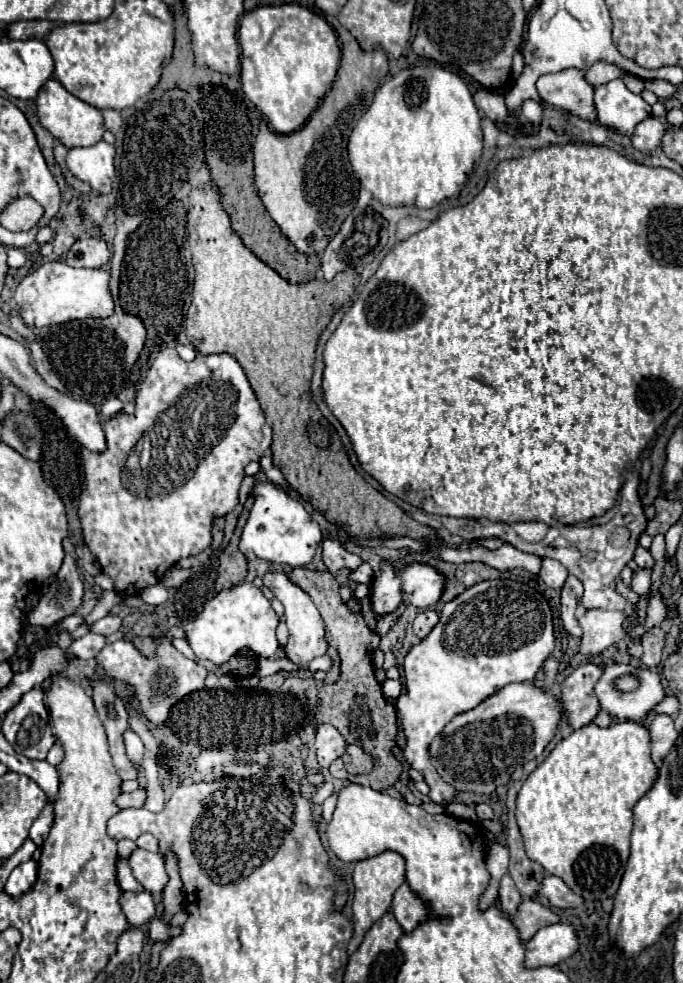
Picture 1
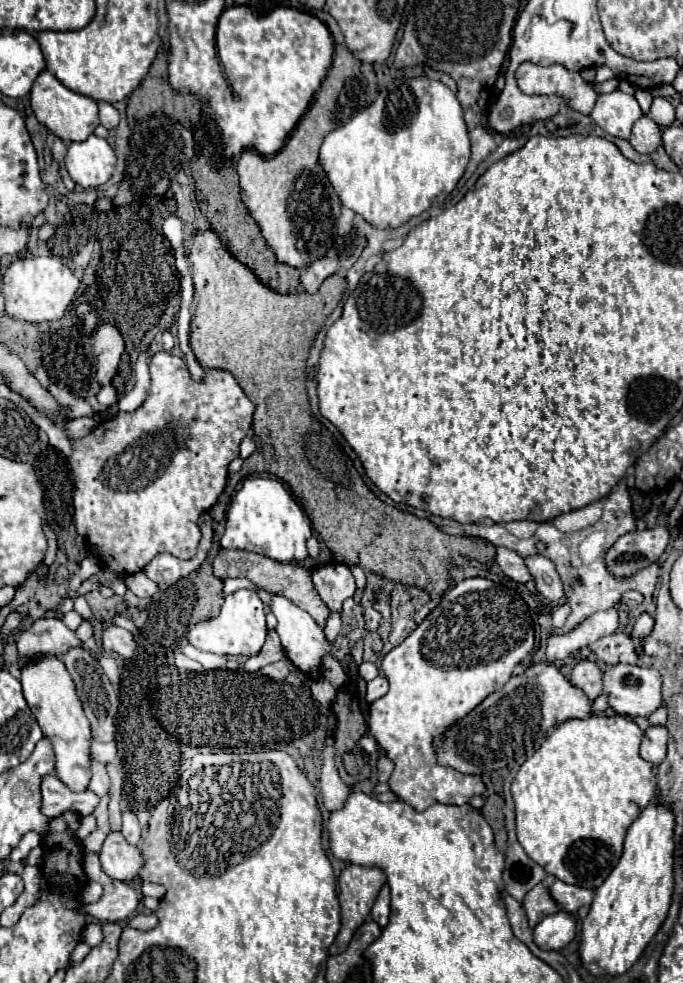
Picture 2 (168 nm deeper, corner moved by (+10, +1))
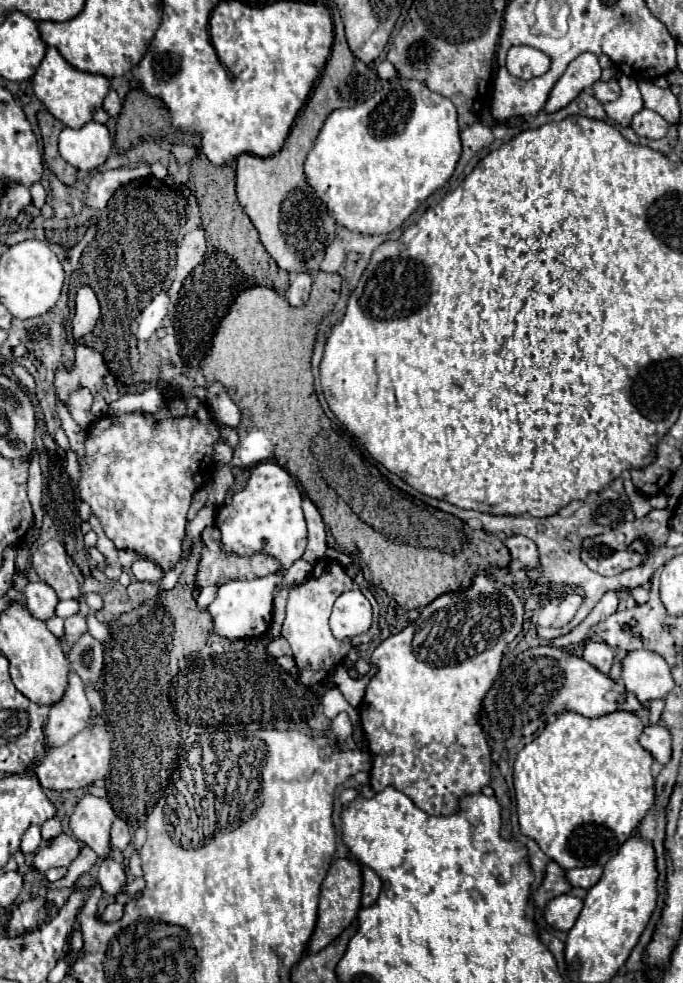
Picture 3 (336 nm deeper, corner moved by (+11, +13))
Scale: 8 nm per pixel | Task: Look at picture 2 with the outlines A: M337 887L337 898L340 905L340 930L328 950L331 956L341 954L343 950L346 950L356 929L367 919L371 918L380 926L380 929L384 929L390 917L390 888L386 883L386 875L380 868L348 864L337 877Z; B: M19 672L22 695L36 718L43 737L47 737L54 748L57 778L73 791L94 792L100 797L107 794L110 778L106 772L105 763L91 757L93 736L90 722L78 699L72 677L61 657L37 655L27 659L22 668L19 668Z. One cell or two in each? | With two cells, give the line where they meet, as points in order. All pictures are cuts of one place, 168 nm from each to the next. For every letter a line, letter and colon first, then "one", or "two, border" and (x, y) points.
A: two, border (385, 883), (378, 890), (371, 905), (368, 914), (370, 917)
B: two, border (92, 758), (89, 765), (90, 777), (87, 782), (87, 790)

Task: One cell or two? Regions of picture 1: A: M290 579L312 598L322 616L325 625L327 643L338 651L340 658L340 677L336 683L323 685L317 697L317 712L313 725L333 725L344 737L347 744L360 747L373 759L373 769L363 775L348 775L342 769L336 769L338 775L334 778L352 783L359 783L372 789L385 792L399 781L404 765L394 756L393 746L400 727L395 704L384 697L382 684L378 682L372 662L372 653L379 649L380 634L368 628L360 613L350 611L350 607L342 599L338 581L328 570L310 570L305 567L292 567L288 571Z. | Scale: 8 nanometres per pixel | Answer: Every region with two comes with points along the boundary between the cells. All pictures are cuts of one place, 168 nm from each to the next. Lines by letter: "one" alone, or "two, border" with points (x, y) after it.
A: one

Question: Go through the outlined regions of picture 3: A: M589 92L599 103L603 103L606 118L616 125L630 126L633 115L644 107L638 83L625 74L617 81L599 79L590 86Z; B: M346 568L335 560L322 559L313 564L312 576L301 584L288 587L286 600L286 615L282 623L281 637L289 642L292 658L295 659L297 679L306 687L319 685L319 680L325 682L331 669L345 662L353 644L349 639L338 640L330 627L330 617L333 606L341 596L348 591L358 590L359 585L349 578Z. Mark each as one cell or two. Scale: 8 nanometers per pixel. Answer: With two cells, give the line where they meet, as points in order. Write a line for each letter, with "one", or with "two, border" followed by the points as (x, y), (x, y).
A: two, border (617, 80), (620, 89), (619, 95), (615, 99), (603, 103)
B: one

